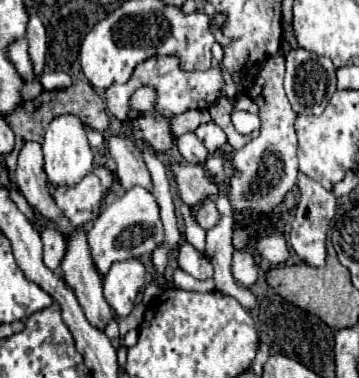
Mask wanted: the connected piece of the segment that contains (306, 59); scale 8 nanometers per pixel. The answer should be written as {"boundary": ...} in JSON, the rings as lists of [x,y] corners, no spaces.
{"boundary":[[[291,48],[287,54],[287,72],[285,72],[285,92],[287,98],[297,114],[313,114],[319,116],[331,96],[337,90],[337,78],[335,78],[335,66],[329,58],[317,56],[315,52],[303,50],[303,48]]]}

